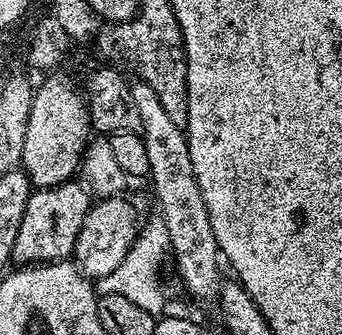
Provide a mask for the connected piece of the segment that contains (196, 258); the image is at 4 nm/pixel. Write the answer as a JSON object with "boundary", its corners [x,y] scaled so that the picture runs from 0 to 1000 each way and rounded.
{"boundary":[[[406,233],[389,236],[380,248],[380,281],[392,281],[392,316],[404,316],[404,340],[415,352],[415,403],[421,412],[421,433],[427,436],[427,460],[439,472],[439,507],[433,525],[444,537],[444,561],[456,570],[456,609],[482,651],[488,684],[494,687],[500,740],[500,761],[515,761],[515,794],[526,806],[526,824],[538,833],[538,848],[576,884],[585,896],[629,899],[640,887],[643,863],[649,857],[649,833],[643,836],[643,788],[649,800],[649,767],[632,737],[632,713],[626,710],[626,684],[614,678],[614,639],[602,639],[602,603],[591,603],[591,567],[579,555],[579,531],[567,531],[567,496],[556,487],[556,436],[550,433],[550,409],[541,385],[520,379],[497,352],[497,340],[485,340],[485,316],[474,316],[474,304],[462,293],[462,281],[450,281],[450,269],[436,257],[427,242]]]}

